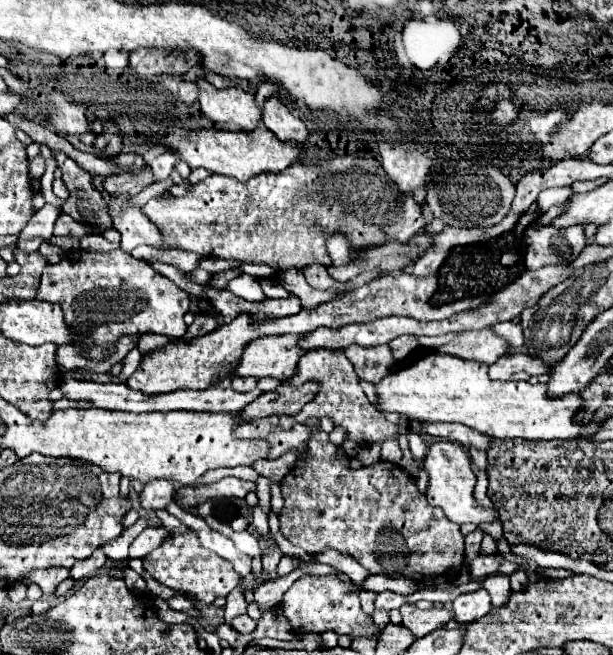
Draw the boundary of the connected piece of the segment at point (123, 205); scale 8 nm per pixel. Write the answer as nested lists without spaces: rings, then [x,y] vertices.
[[[120,194],[120,196],[112,196],[112,202],[108,204],[112,224],[122,236],[120,248],[124,252],[132,252],[136,246],[148,244],[148,246],[156,246],[160,250],[170,250],[170,246],[164,244],[162,232],[156,228],[156,224],[150,222],[146,218],[146,214],[142,214],[140,206],[132,204],[128,200],[130,200],[130,196]]]

